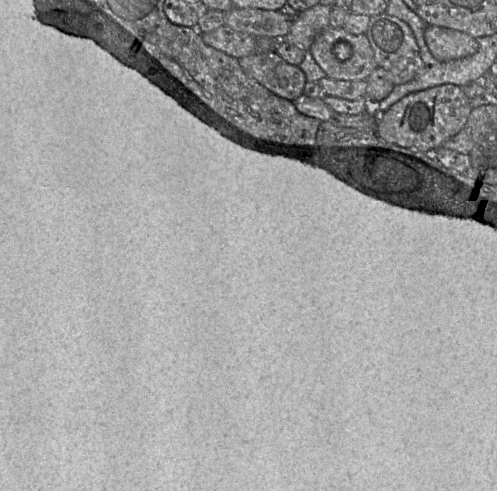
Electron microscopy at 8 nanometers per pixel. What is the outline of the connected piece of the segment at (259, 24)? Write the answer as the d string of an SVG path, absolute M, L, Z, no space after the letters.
M232 7L226 12L226 25L254 37L285 39L295 17L280 10Z

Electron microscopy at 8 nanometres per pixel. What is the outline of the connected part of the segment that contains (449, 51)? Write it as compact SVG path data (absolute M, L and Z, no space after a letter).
M427 26L425 41L432 55L441 62L471 56L479 49L476 38L458 30L439 26Z

